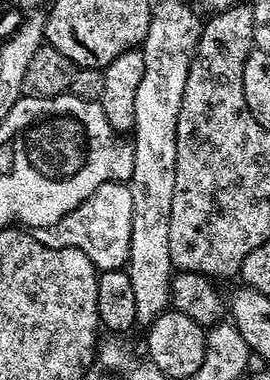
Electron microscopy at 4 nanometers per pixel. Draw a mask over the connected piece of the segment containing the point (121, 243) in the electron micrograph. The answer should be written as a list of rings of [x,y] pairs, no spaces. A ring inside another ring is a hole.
[[[125,182],[100,184],[92,196],[88,196],[80,205],[63,216],[51,226],[33,231],[34,239],[48,248],[76,248],[92,260],[94,269],[121,270],[130,261],[130,241],[132,240],[132,192]],[[66,242],[70,242],[67,246]]]

